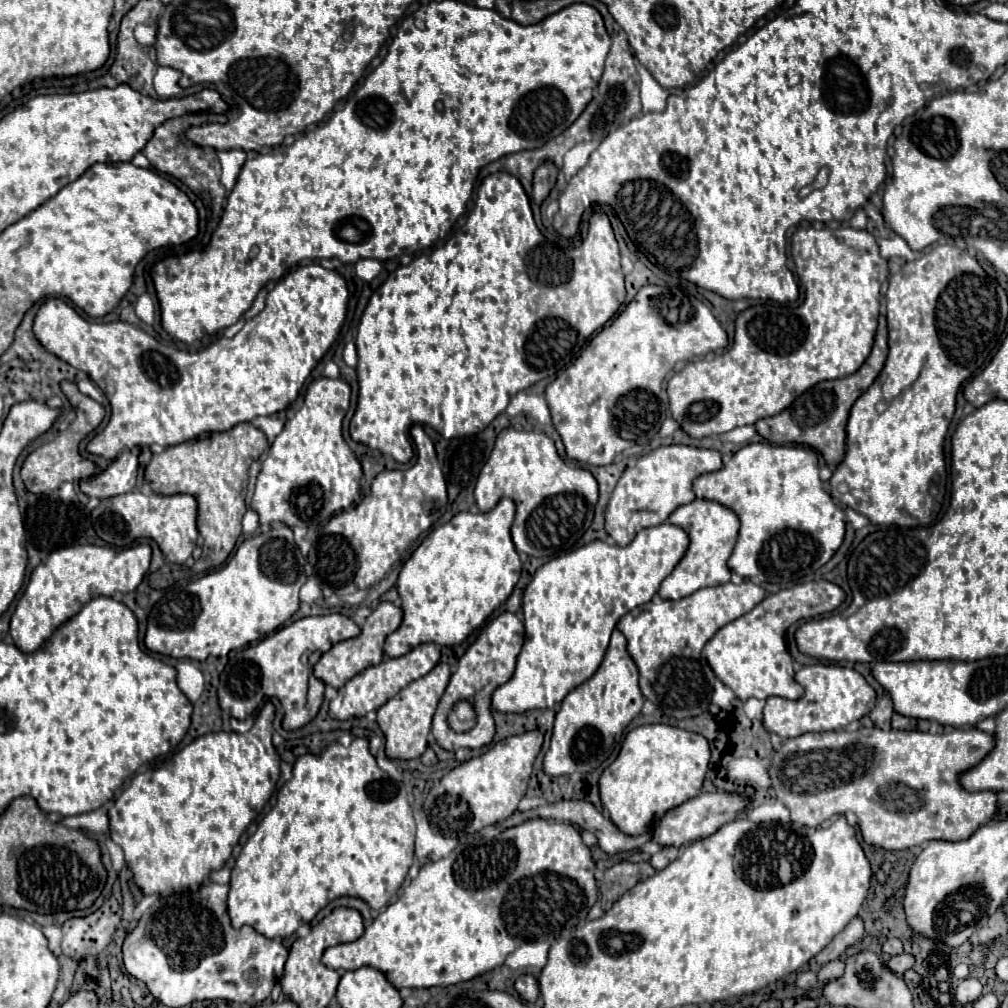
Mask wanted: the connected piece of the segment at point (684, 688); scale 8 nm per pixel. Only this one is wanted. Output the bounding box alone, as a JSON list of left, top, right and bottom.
[617,579,765,719]

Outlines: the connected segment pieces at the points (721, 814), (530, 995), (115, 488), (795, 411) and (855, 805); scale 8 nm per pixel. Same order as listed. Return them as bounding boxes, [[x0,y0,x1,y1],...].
[[653,793,747,847],[515,975,539,1001],[81,451,139,499],[755,305,888,469],[769,729,997,851]]

